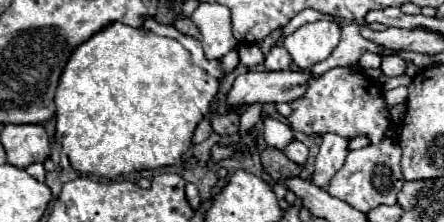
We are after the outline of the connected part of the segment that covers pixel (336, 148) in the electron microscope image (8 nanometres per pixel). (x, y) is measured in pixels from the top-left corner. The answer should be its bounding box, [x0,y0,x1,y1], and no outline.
[312,133,348,187]

